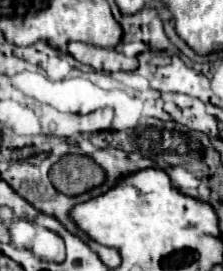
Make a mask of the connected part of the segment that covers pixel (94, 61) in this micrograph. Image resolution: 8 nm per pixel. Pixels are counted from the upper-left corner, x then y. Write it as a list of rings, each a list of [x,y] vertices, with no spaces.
[[[71,42],[69,52],[77,62],[89,64],[95,70],[107,70],[107,72],[137,70],[137,64],[139,64],[137,58],[127,58],[113,48],[97,48],[83,42]]]

